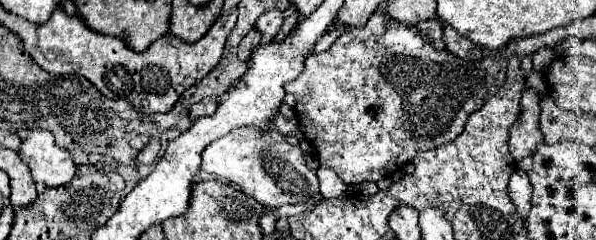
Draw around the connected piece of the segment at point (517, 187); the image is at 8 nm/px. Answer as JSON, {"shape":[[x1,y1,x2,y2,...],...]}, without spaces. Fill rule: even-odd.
{"shape":[[517,169,513,175,511,175,511,183,509,183,509,195,517,207,517,213,525,219,527,213,529,213,529,207,531,207,531,183,527,179,527,173]]}

